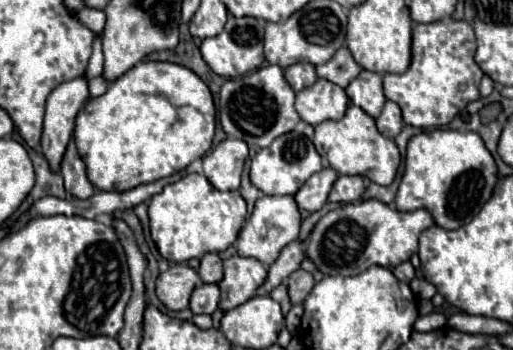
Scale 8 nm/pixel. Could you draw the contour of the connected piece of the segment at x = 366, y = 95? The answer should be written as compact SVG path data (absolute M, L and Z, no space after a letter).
M361 71L349 85L347 85L347 97L353 105L361 107L367 115L377 117L381 113L383 103L387 101L383 97L381 87L381 75L373 71Z

